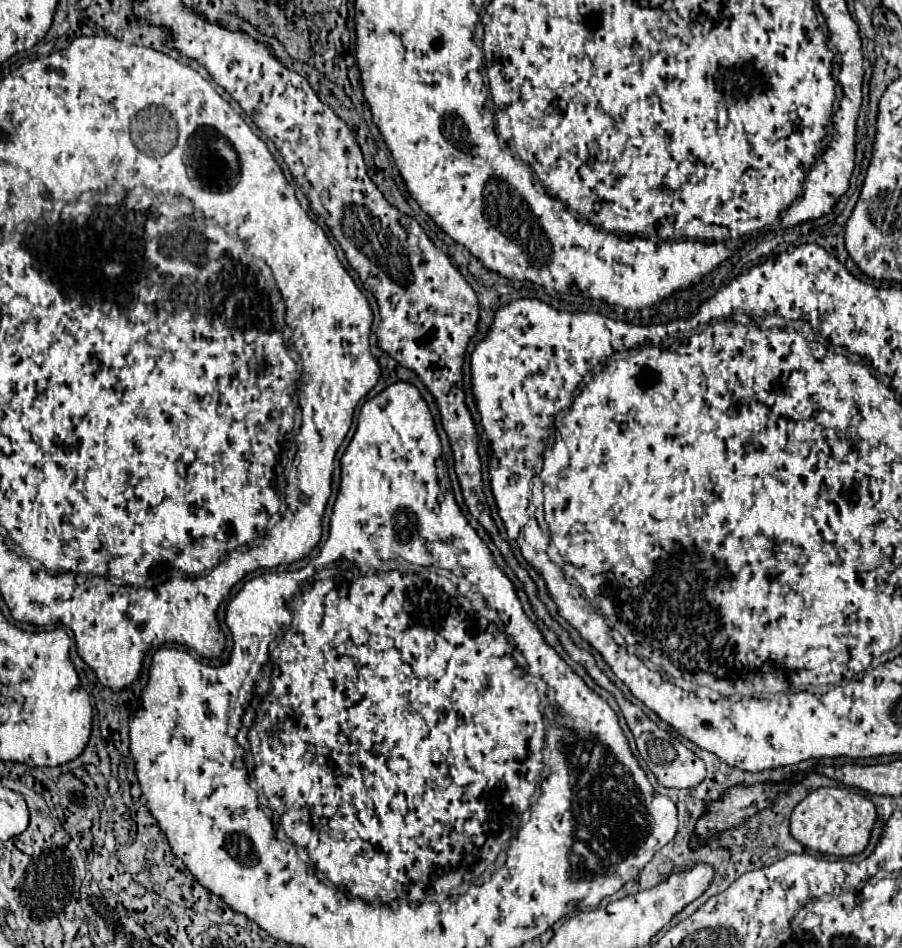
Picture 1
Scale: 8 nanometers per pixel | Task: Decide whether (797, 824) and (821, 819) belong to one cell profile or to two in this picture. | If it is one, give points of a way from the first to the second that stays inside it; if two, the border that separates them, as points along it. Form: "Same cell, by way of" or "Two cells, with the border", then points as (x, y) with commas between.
Same cell, by way of (804, 834), (810, 825)

